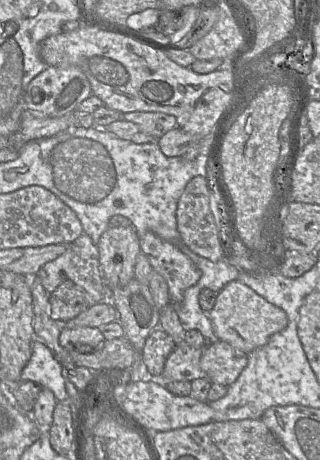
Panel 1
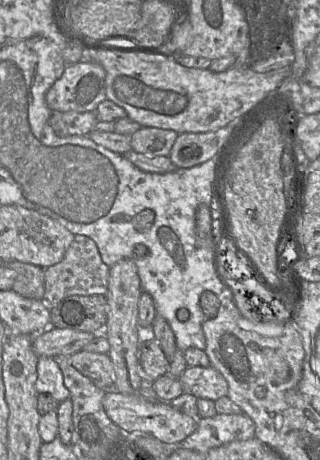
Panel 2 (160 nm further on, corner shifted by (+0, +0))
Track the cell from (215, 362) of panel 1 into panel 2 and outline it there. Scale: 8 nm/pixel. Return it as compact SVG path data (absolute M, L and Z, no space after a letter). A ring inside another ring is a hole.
M211 365L208 367L187 366L179 376L185 393L196 398L215 401L227 396L228 383L223 375Z

